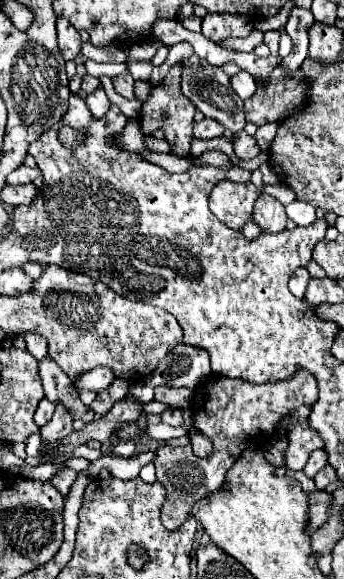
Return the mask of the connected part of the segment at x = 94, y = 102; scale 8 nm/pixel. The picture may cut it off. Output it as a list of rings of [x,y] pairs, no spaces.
[[[99,86],[93,94],[89,94],[85,102],[89,104],[89,110],[91,110],[93,118],[101,118],[101,116],[105,116],[107,110],[109,110],[109,98],[105,96],[105,90],[103,90],[101,86]]]

